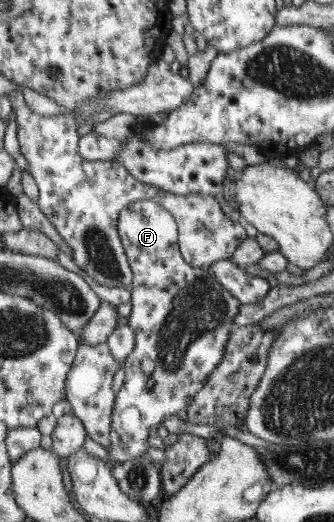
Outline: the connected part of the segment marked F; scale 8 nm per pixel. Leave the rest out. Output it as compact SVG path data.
M153 199L134 202L120 213L119 235L133 276L130 286L132 312L128 326L136 332L136 348L124 360L125 383L116 395L111 444L105 448L113 466L141 457L139 454L147 450L145 440L149 428L191 404L195 394L206 385L207 378L223 359L225 345L235 329L236 315L241 308L239 300L220 283L216 283L209 272L184 262L180 254L179 224L165 207Z

